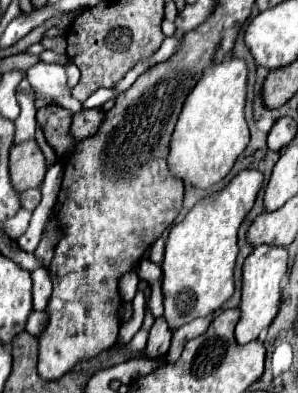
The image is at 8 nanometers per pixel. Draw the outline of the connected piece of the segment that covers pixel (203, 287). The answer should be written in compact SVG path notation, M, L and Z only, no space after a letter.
M245 169L231 179L231 183L195 203L181 223L175 223L167 237L167 251L161 265L163 291L163 319L171 331L181 325L215 313L235 289L233 267L237 257L237 229L251 211L255 197L263 185L263 175L255 169Z

